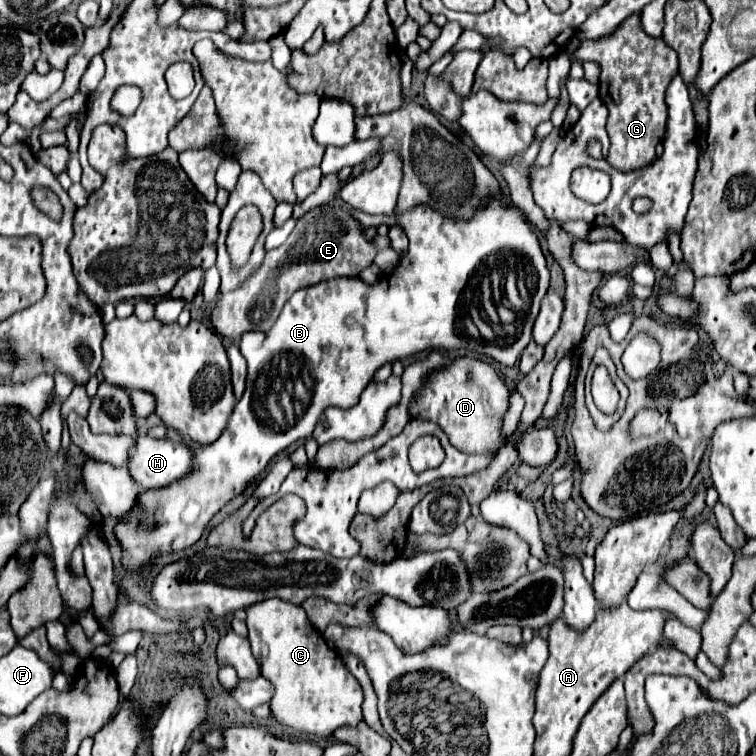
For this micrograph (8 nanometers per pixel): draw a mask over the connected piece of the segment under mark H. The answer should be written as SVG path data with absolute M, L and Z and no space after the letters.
M139 435L135 437L135 445L125 467L137 487L159 489L189 473L189 465L191 453L185 449L185 445L169 439L151 439Z

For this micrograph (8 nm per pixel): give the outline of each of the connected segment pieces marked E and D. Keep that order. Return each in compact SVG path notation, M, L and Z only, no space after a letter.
M323 205L309 211L297 221L287 241L265 255L265 261L251 277L247 277L235 291L221 295L211 311L211 323L217 333L237 341L247 331L269 331L283 305L297 289L309 287L311 281L319 283L341 275L359 275L373 263L379 249L391 247L387 236L377 234L369 242L359 229L361 227L353 221L353 217L337 205Z
M463 357L445 369L439 369L437 375L433 373L433 377L425 381L425 389L421 389L421 395L417 395L417 401L411 405L411 417L435 421L445 429L451 445L463 453L485 453L487 449L499 449L505 441L497 429L501 429L507 399L509 389L485 361Z

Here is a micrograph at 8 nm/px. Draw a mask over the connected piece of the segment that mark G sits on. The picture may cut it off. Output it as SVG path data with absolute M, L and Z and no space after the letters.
M639 13L629 17L613 37L605 41L581 41L573 57L579 61L593 61L601 67L599 97L609 109L607 131L611 139L611 149L607 161L619 171L633 171L649 165L655 159L655 147L665 135L667 123L667 103L665 91L671 79L679 73L677 53L661 43L661 39L651 39L643 33L639 25Z

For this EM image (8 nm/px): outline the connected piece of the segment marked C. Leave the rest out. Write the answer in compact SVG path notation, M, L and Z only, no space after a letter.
M269 599L247 609L247 627L253 655L261 663L261 675L275 685L271 715L297 731L329 737L339 727L353 727L363 721L363 689L343 659L327 647L323 635L313 629L299 605Z

